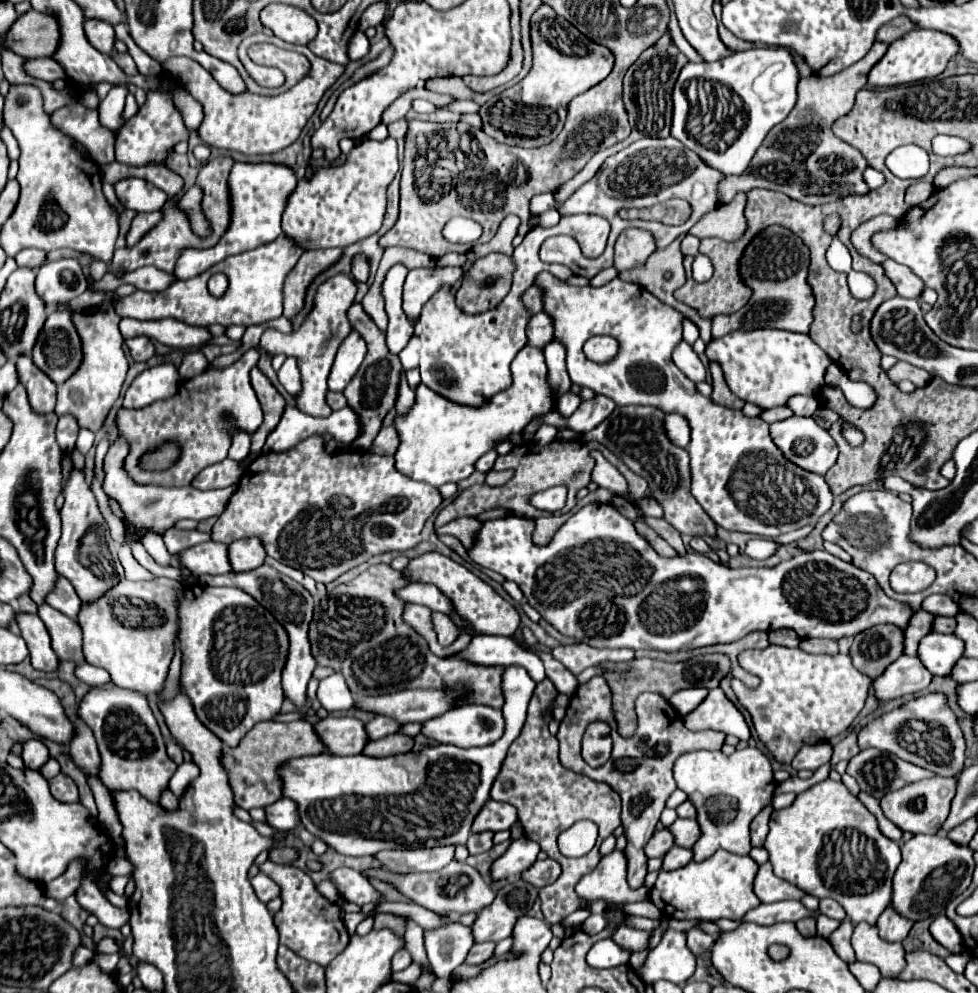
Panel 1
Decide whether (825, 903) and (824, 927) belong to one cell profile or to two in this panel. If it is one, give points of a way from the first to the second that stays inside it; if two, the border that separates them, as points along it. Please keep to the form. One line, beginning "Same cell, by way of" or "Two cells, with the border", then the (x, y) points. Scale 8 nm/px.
Two cells, with the border (818, 914), (824, 914), (824, 916), (828, 916), (828, 918), (841, 921)

